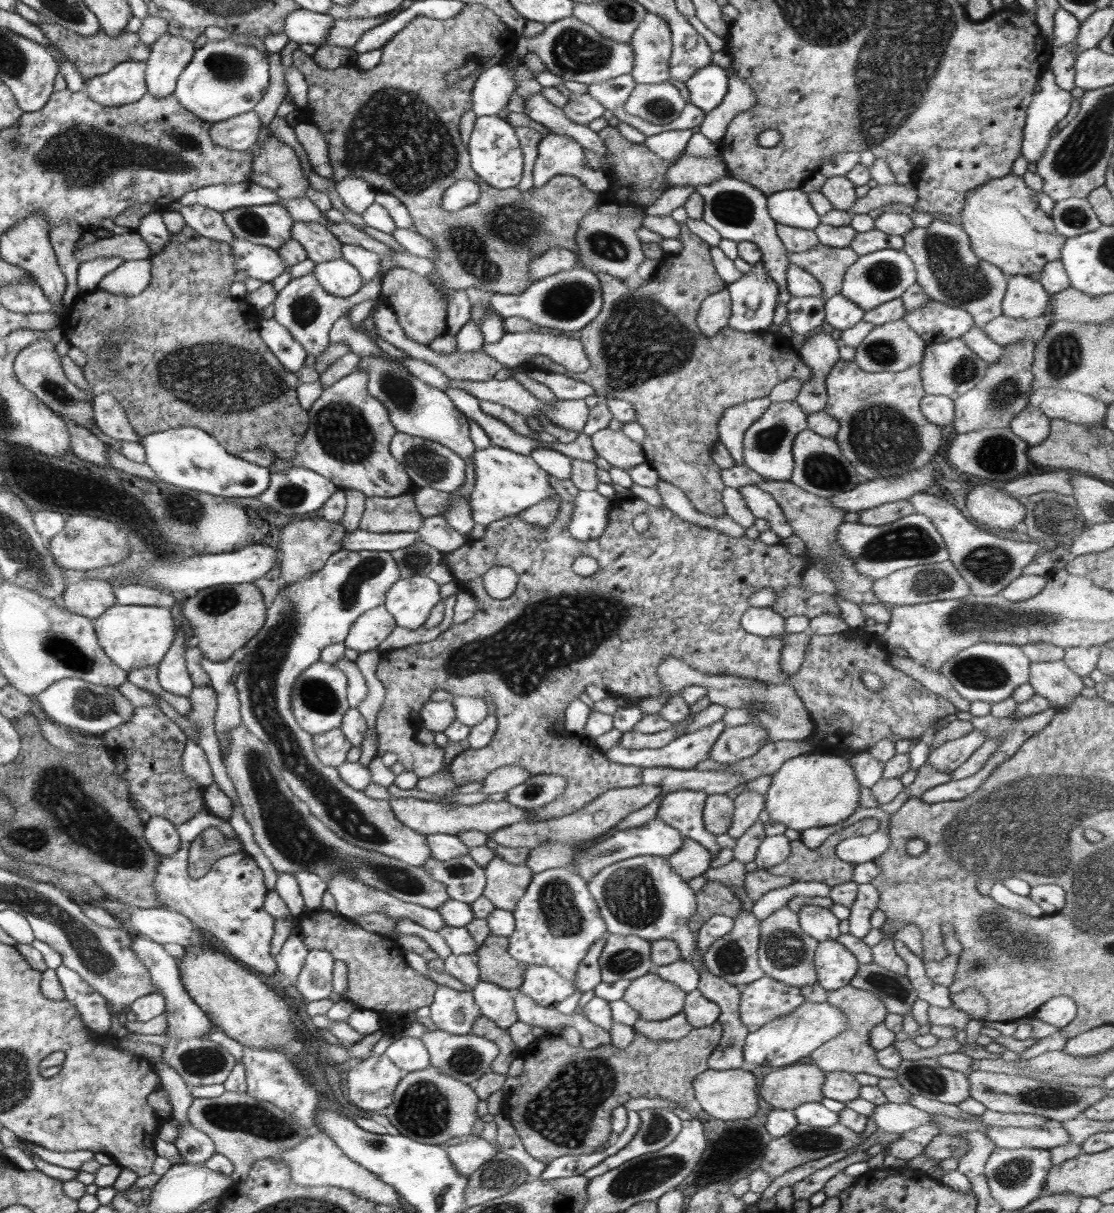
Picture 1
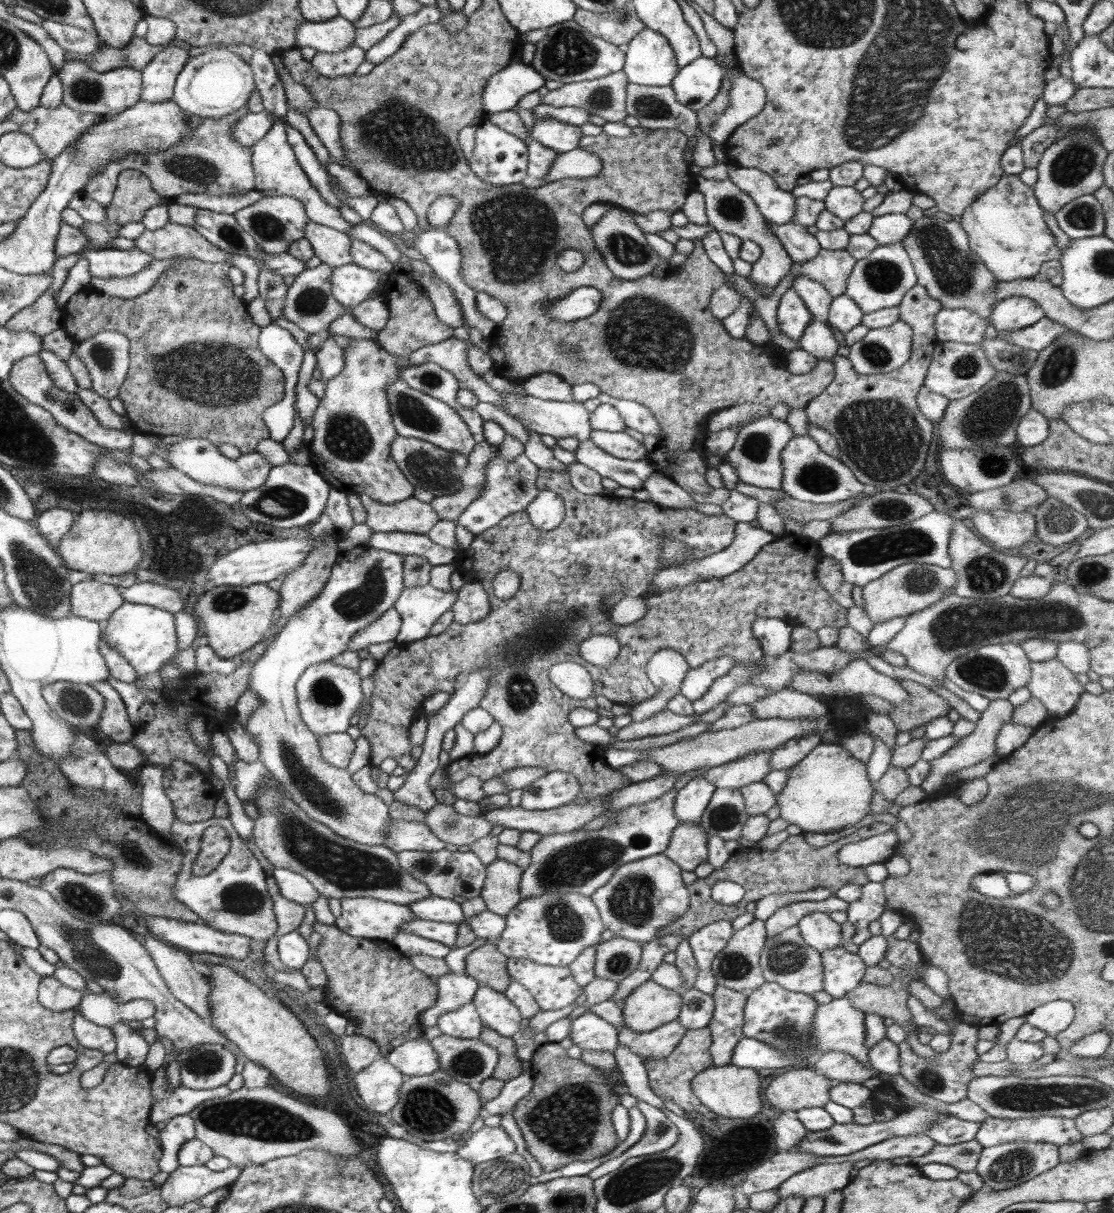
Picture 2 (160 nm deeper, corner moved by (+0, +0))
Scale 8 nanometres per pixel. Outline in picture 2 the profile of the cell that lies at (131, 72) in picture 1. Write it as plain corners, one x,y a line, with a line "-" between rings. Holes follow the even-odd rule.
66,60
56,74
63,86
63,103
78,112
95,112
96,114
115,115
141,99
141,71
133,68
116,68
106,72
98,72
90,68
84,61

